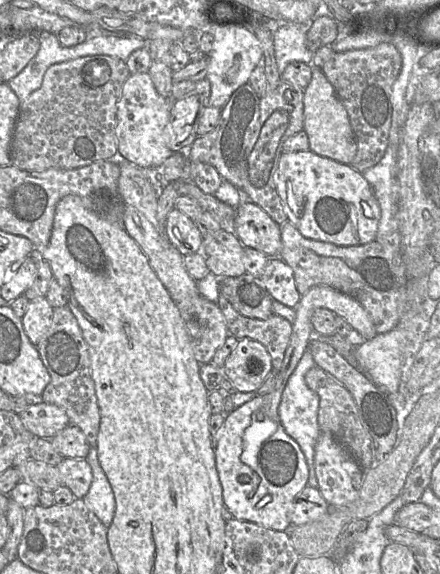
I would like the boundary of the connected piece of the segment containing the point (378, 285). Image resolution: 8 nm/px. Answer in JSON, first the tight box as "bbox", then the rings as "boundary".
{"bbox":[279,222,406,334],"boundary":[[[285,222],[282,225],[280,225],[280,227],[281,227],[282,249],[279,253],[279,257],[292,268],[296,287],[301,295],[305,294],[312,287],[327,286],[356,299],[368,312],[377,334],[387,333],[388,331],[398,326],[398,324],[402,320],[403,312],[406,310],[406,269],[403,265],[403,260],[401,257],[401,243],[400,243],[400,248],[394,247],[390,243],[379,243],[378,241],[372,241],[370,243],[362,244],[362,245],[339,246],[328,242],[306,238],[290,222]]]}

